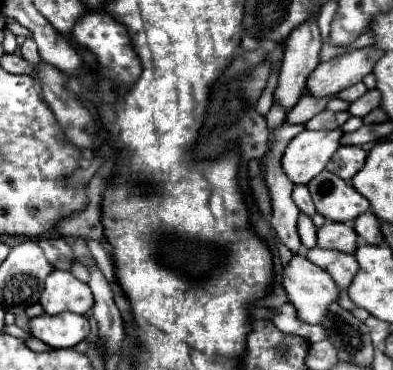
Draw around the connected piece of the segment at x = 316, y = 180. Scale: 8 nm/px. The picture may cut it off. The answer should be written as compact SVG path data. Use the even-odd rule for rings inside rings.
M324 170L308 182L316 212L334 222L350 222L370 208L368 200L354 186Z

